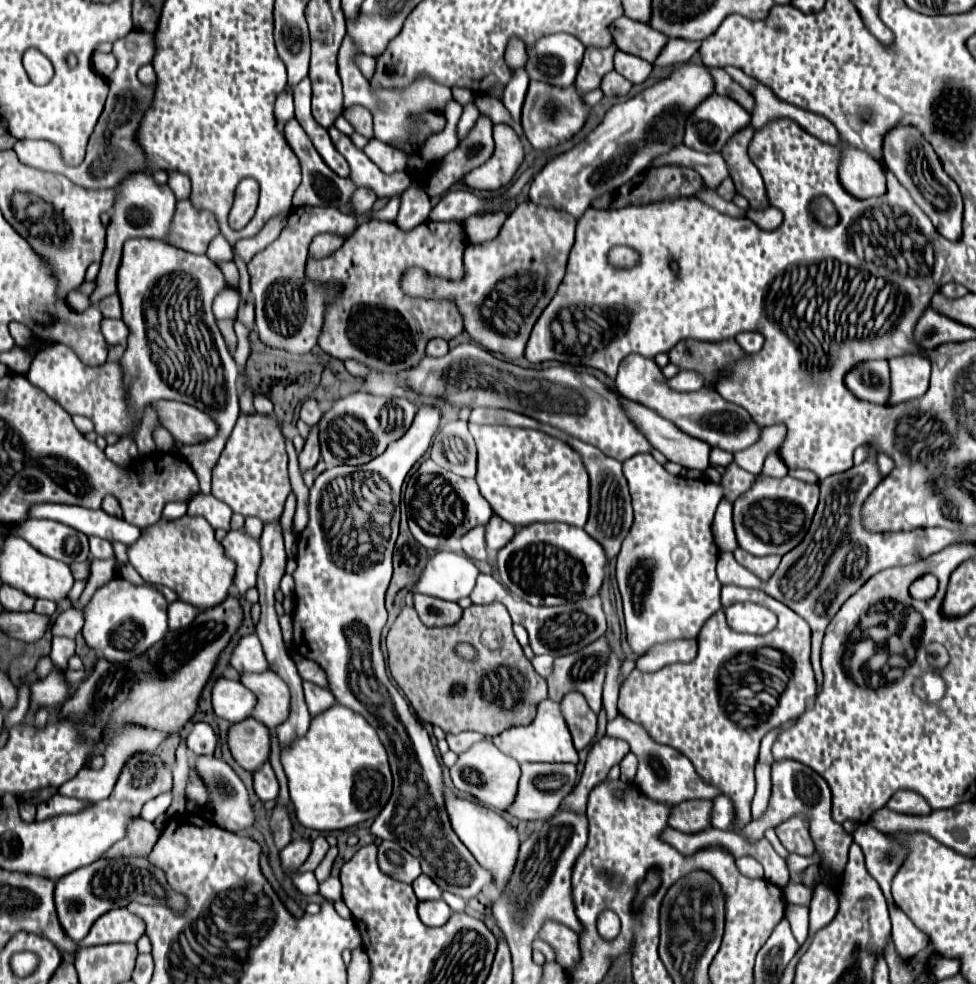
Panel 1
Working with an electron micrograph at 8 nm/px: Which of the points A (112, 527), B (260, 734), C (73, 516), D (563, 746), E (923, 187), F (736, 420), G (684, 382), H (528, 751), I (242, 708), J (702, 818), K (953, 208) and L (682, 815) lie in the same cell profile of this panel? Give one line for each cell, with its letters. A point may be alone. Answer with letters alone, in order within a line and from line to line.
A C
B
D H
E K
F
G
I
J L

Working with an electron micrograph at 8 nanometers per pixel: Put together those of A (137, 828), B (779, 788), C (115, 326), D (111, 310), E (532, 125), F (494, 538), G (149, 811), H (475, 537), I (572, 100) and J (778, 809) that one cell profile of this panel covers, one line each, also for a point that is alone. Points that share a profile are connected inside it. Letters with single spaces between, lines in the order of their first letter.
A
B J
C
D
E I
F
G
H

